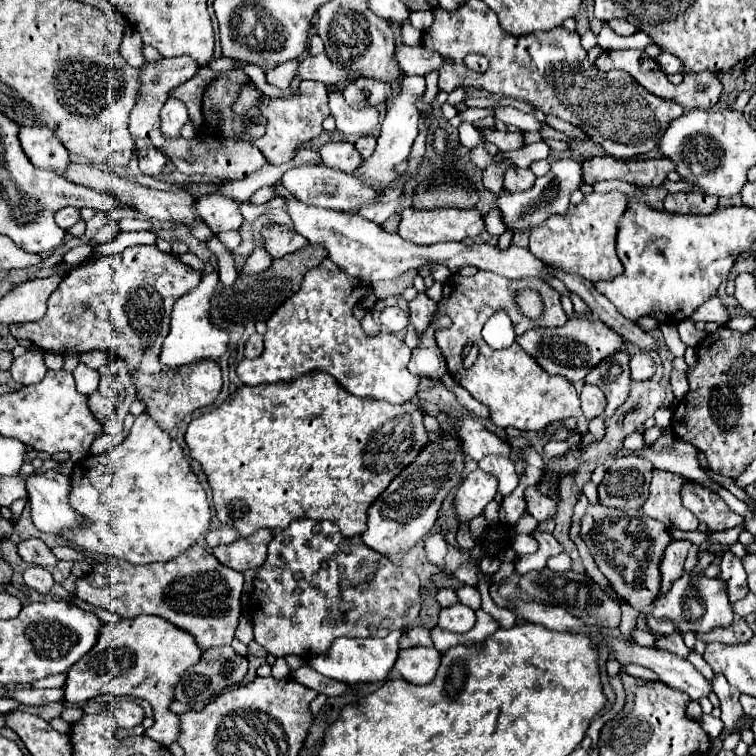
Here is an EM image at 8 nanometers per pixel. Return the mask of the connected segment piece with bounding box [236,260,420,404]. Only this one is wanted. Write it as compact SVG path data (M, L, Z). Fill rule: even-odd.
M324 260L318 268L310 270L304 276L300 292L296 292L292 298L288 298L278 308L278 312L274 312L274 316L266 322L268 332L264 334L264 352L254 360L242 360L236 368L238 378L248 386L258 386L258 384L286 382L286 380L292 380L306 372L312 372L312 370L324 370L324 372L332 374L340 382L340 386L354 396L380 398L380 400L386 400L392 404L404 404L404 402L412 400L418 394L420 376L416 376L408 370L410 348L404 342L400 342L396 334L392 334L388 330L380 330L374 336L366 334L360 320L356 320L352 316L352 308L360 302L360 298L364 298L368 288L370 288L370 284L362 282L362 288L360 288L358 280L350 280L350 276L346 276L346 272L342 272L330 260Z

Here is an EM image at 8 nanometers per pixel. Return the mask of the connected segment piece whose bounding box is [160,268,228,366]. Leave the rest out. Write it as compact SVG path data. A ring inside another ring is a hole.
M214 268L210 274L206 274L202 278L202 282L190 290L188 294L184 294L182 298L176 300L174 308L172 308L172 320L170 320L170 334L166 336L164 344L162 344L162 354L160 354L160 362L166 366L182 366L182 364L190 364L190 362L198 362L204 358L210 360L218 360L226 350L228 350L228 332L214 322L212 318L212 294L216 290L220 282L218 276L218 268Z

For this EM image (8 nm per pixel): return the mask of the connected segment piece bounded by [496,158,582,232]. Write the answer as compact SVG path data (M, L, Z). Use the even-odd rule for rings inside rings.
M560 158L560 160L552 162L552 168L546 176L536 178L536 184L530 190L516 192L516 194L502 190L496 204L502 210L506 228L514 230L514 232L522 232L526 228L534 228L534 226L542 224L552 214L564 214L570 204L570 194L574 190L578 190L580 184L582 184L582 164L572 158Z

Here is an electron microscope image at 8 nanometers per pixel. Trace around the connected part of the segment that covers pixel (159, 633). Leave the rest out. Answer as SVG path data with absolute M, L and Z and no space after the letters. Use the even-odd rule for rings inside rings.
M138 616L130 620L120 620L116 624L106 624L100 632L96 646L76 662L66 678L64 694L68 702L80 704L98 694L132 696L144 698L154 708L154 724L144 732L158 744L170 746L178 738L178 716L166 706L174 700L172 688L180 680L182 672L194 666L202 656L202 648L196 646L194 636L174 628L168 620L160 616Z

